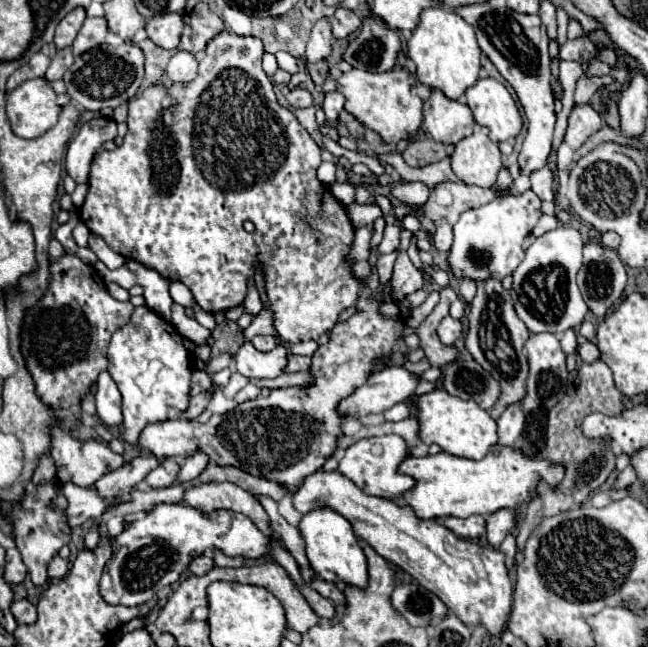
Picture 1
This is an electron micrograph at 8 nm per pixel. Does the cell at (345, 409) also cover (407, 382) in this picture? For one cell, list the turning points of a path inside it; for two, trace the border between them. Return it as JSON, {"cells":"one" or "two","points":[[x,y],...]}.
{"cells":"one","points":[[399,386]]}

